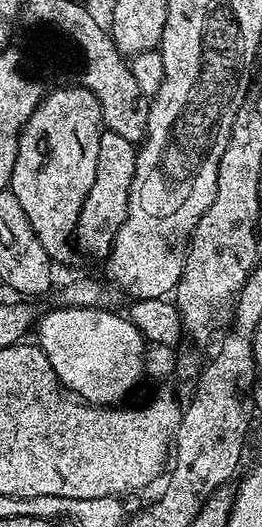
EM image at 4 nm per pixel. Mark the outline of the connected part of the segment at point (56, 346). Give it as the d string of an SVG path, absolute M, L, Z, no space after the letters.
M60 306L36 320L35 342L51 361L61 387L78 400L99 407L124 404L145 371L147 340L124 314L101 311L100 306Z

